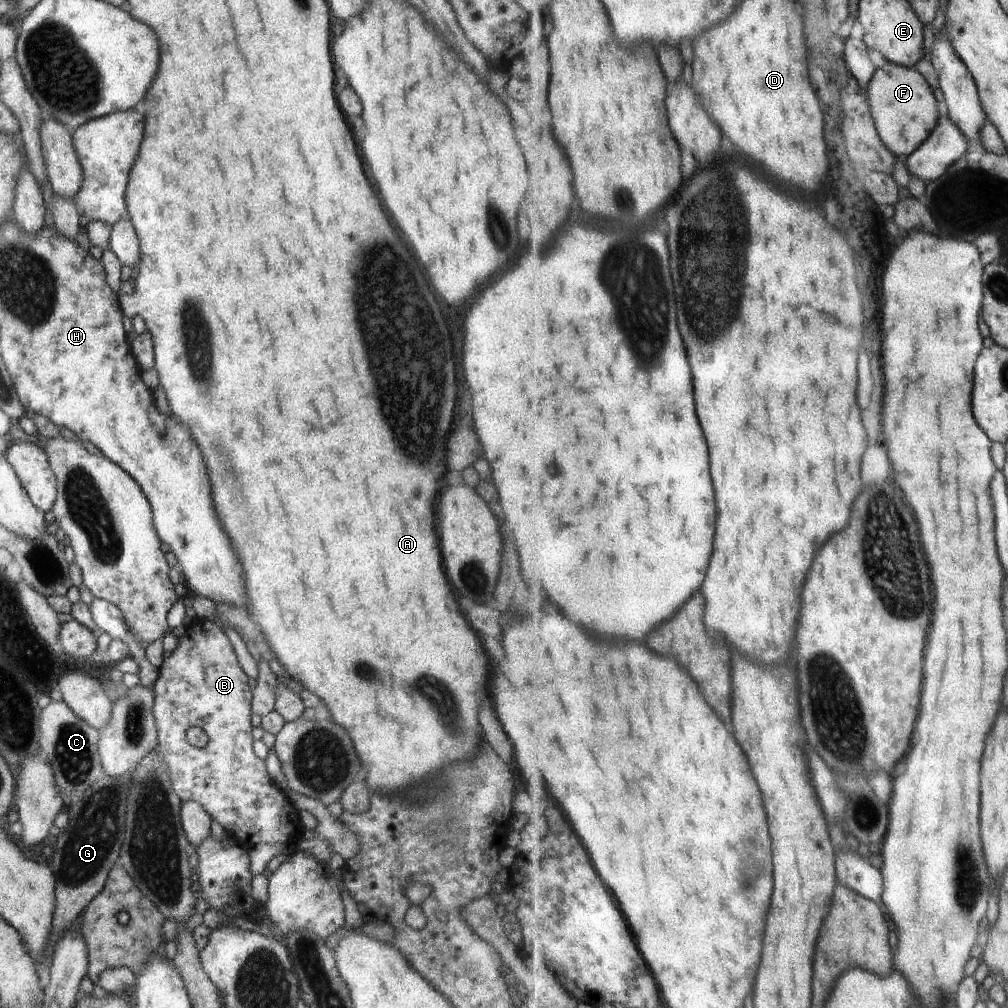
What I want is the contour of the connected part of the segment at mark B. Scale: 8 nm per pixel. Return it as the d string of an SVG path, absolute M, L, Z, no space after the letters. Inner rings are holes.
M197 619L195 622L187 626L184 634L179 638L178 646L171 652L168 658L165 658L158 667L158 678L154 683L153 691L155 692L154 706L152 706L152 716L156 721L156 732L158 733L158 744L160 744L160 758L164 760L164 766L168 768L168 778L172 780L172 788L182 802L196 802L200 804L204 810L211 816L212 820L216 820L222 828L224 828L230 838L233 838L244 850L250 850L257 844L295 844L301 840L302 831L305 828L299 822L299 811L292 804L292 801L283 793L278 785L270 779L268 771L266 771L267 763L258 758L252 749L252 728L251 723L251 698L252 692L248 685L248 675L240 668L238 657L234 652L234 647L230 644L228 636L222 631L220 626L216 626L209 621ZM192 727L200 727L208 735L209 741L204 748L194 748L188 744L186 740L187 730Z

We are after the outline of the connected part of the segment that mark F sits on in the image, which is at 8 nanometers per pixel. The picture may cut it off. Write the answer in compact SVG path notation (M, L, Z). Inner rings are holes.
M888 61L876 71L868 94L874 120L884 144L898 156L906 159L914 155L940 126L940 108L926 76L915 68Z

